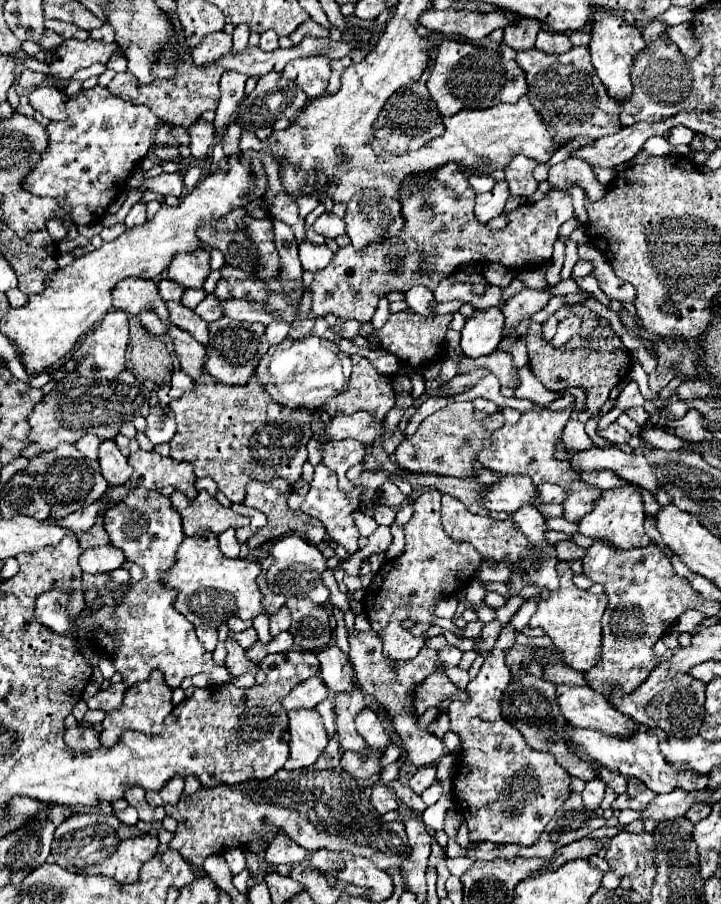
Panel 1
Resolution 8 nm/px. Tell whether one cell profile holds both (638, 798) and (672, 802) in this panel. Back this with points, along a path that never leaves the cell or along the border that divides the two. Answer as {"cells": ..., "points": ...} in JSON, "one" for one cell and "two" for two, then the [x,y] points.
{"cells":"two","points":[[621,811],[627,809],[643,811],[643,809],[647,807],[647,805],[649,805],[649,803],[655,798],[656,794]]}

